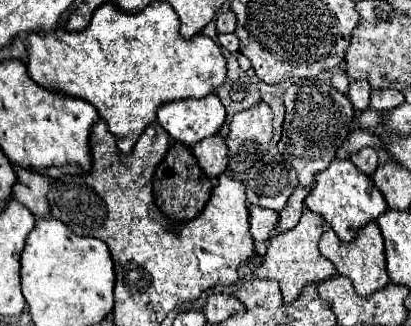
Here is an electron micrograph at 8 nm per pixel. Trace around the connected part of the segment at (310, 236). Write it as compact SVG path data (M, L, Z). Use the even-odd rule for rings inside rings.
M304 210L300 222L294 228L290 228L282 234L276 234L270 240L268 250L262 256L262 264L254 270L258 278L272 278L280 284L284 304L292 304L294 300L298 300L302 294L302 288L306 284L320 284L320 282L336 276L336 268L332 266L332 262L326 260L318 252L318 240L322 236L322 232L324 232L322 218L312 214L310 210Z

